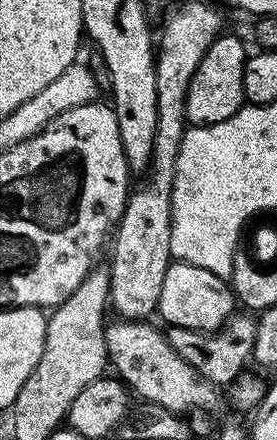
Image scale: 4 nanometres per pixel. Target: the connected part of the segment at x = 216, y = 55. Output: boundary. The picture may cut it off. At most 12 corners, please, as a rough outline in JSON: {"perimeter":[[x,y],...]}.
{"perimeter":[[221,33],[186,92],[184,117],[218,124],[245,105],[243,40]]}

